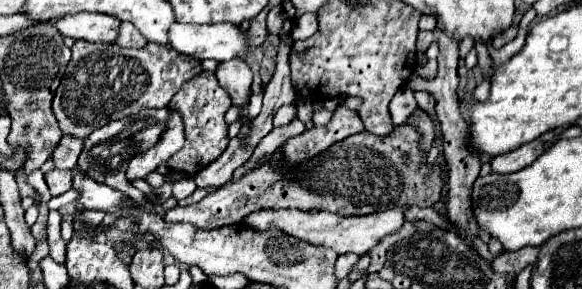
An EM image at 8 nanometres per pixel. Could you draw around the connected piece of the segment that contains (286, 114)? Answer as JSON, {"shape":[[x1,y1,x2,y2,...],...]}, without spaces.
{"shape":[[295,104,281,106,279,112,277,112,275,118,273,118,273,126,285,126,285,124,289,124,295,116,297,116,297,106,295,106]]}

